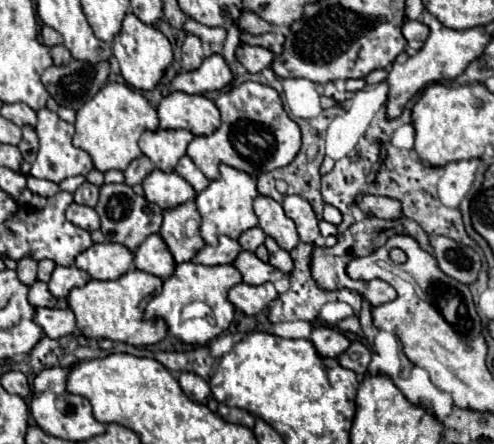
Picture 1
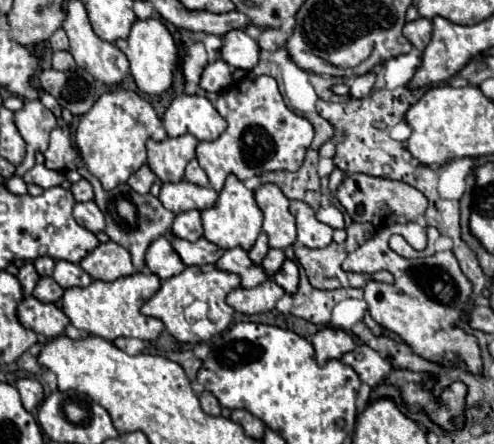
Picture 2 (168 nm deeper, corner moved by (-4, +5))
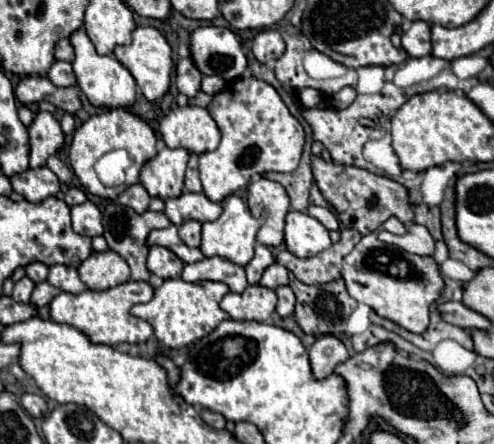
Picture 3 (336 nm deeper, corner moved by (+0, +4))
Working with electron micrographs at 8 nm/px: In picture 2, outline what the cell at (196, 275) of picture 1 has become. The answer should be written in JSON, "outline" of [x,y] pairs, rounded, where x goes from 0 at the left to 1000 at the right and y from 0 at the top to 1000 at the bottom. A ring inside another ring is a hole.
{"outline":[[[411,597],[411,601],[374,601],[370,615],[346,624],[346,628],[334,628],[326,637],[326,651],[302,673],[289,682],[285,691],[285,705],[298,709],[298,714],[314,714],[322,723],[330,723],[334,741],[366,773],[407,773],[407,768],[419,768],[427,764],[431,755],[455,745],[464,732],[468,732],[468,709],[472,709],[472,691],[464,691],[455,682],[455,669],[464,655],[480,651],[488,637],[488,628],[472,615],[460,615],[460,610],[443,610],[439,601],[431,597]],[[391,678],[415,678],[423,687],[423,700],[419,700],[419,718],[427,727],[403,727],[403,732],[391,732],[374,718],[370,700],[379,687],[387,687]]]}

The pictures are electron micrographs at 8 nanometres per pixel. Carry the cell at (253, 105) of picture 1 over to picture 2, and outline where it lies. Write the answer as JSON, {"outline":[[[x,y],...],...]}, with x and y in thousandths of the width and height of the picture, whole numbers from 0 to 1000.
{"outline":[[[528,169],[484,178],[468,200],[443,214],[435,245],[460,273],[460,295],[435,318],[407,318],[399,327],[399,363],[439,435],[460,394],[496,408],[545,385],[601,385],[609,376],[634,313],[634,286],[617,264],[593,255],[577,236],[553,173]]]}

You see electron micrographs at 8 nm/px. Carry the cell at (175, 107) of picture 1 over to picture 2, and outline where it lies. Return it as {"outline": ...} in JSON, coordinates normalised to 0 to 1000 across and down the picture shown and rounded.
{"outline":[[[370,209],[358,214],[338,241],[330,286],[342,309],[387,300],[403,318],[431,318],[455,295],[460,277],[423,223]]]}

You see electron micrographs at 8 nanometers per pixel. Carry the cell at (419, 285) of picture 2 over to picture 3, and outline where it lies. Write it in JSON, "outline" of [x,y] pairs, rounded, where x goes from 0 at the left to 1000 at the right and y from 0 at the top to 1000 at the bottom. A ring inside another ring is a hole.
{"outline":[[[763,527],[735,532],[731,545],[694,581],[694,631],[702,640],[702,658],[731,685],[751,689],[771,716],[783,716],[812,739],[856,752],[868,734],[868,685],[877,676],[889,676],[901,635],[889,613],[889,595],[872,577],[836,577],[824,568],[812,568],[800,554],[775,550]],[[800,577],[816,581],[832,599],[832,617],[820,626],[808,626],[804,599],[796,595]]]}

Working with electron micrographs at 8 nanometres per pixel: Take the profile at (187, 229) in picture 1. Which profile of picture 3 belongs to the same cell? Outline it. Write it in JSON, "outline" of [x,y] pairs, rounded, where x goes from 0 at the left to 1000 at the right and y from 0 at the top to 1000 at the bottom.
{"outline":[[[379,495],[362,509],[362,532],[379,554],[403,554],[407,545],[407,500]]]}

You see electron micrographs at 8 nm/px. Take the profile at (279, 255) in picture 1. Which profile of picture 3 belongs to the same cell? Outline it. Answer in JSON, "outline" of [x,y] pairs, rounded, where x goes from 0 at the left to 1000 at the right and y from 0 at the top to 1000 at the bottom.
{"outline":[[[565,644],[557,658],[565,667],[561,707],[565,712],[589,712],[593,707],[593,689],[597,689],[597,662],[593,662],[589,644]]]}

